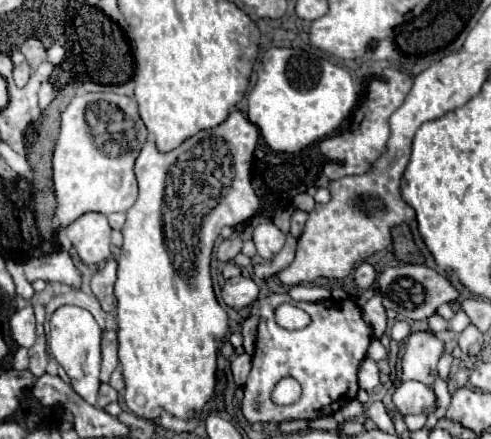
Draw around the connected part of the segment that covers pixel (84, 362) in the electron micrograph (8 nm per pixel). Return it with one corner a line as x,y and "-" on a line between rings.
63,305
51,315
51,337
49,347
57,363
65,369
71,379
71,387
91,405
95,405
99,391
99,367
101,367
101,329
93,315
81,307

